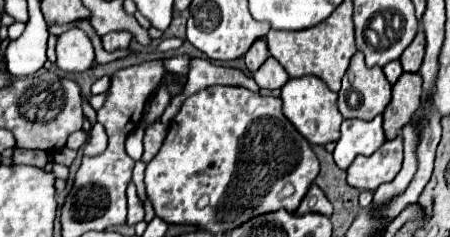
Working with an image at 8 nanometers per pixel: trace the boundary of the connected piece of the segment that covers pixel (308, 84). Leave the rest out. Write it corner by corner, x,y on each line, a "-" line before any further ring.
299,77
289,79
281,87
281,99
283,99
283,115
295,125
295,129
309,141
317,145
325,145
329,141
339,139
339,125
343,121
339,109
337,109
337,93
327,89
319,77

